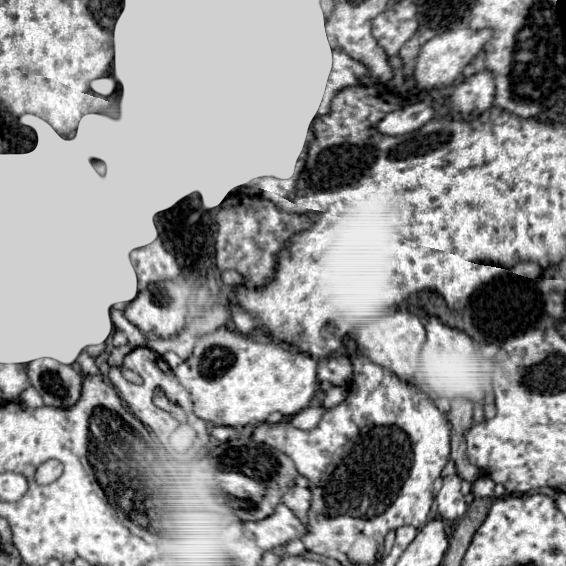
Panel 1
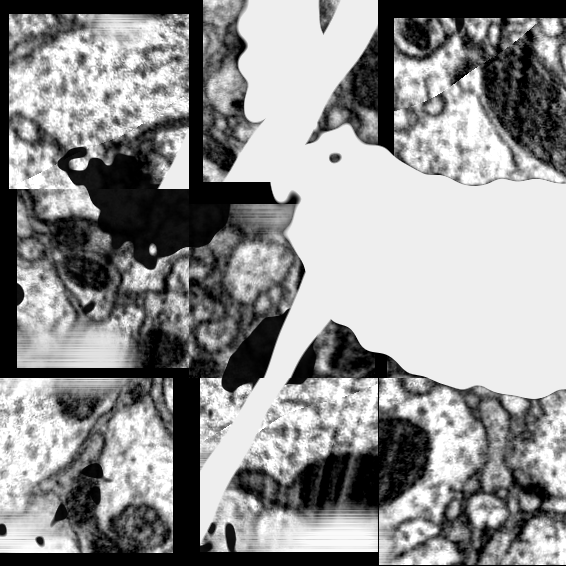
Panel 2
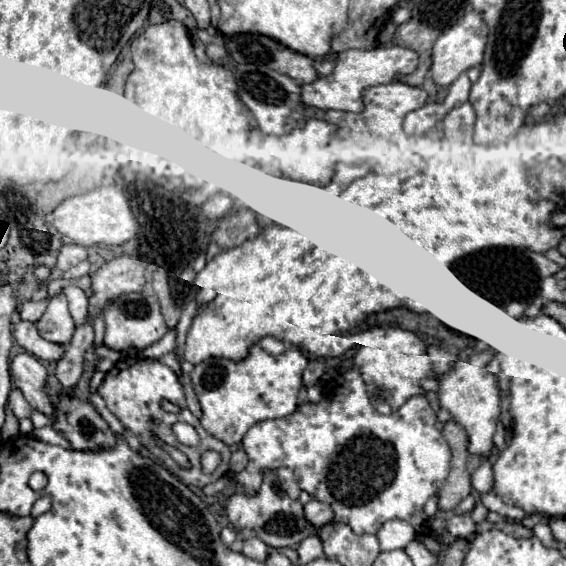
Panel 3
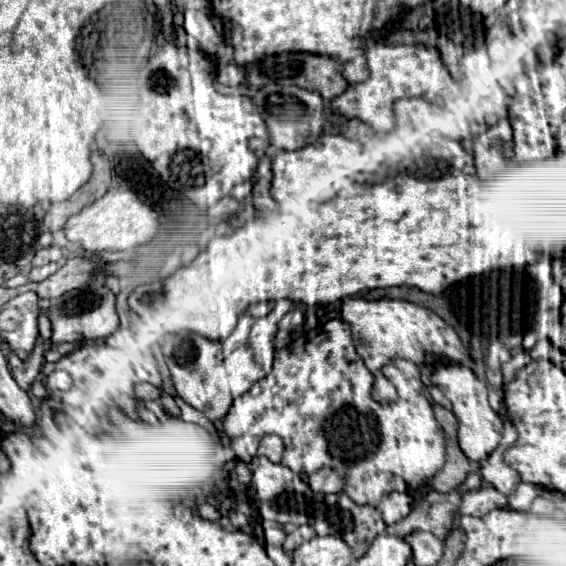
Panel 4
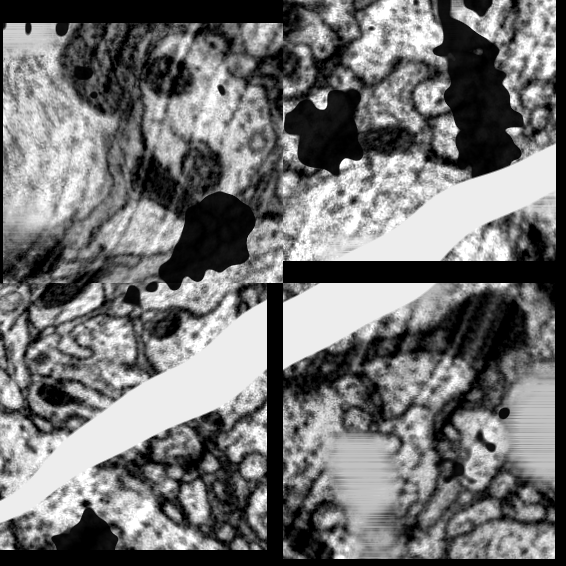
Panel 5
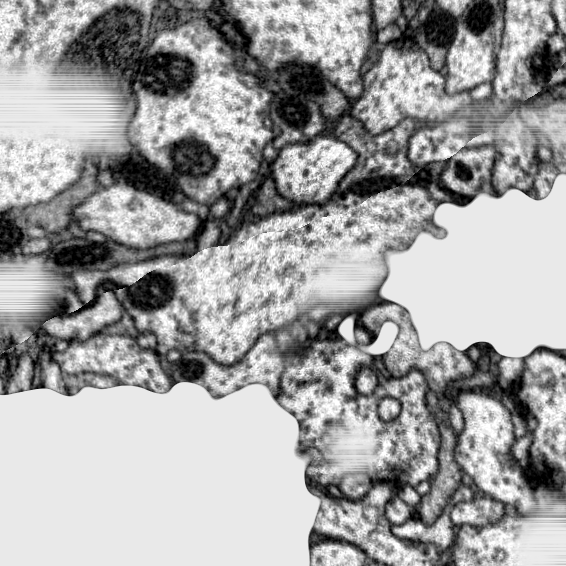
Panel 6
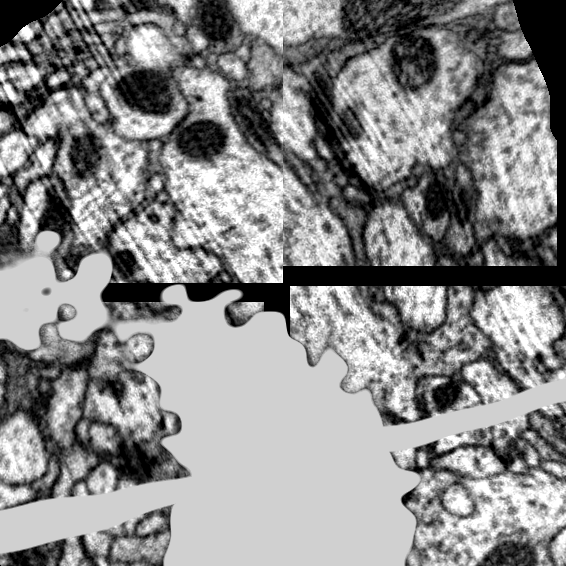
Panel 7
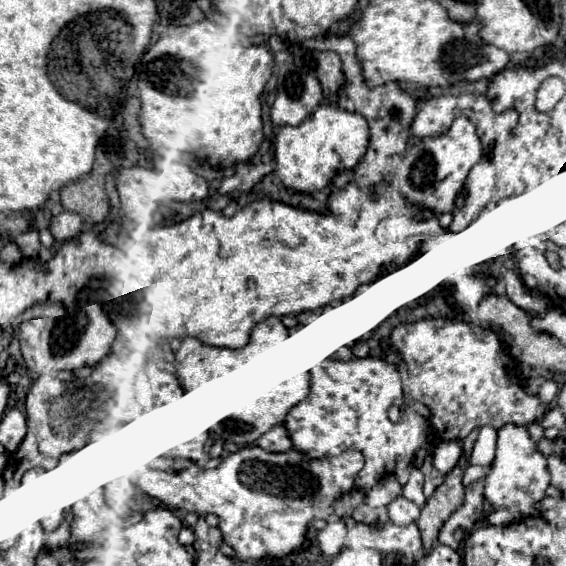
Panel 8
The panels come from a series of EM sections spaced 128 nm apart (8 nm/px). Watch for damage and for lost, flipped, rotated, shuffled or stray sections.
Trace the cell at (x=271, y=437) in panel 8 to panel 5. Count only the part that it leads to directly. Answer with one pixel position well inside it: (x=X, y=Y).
(x=255, y=467)

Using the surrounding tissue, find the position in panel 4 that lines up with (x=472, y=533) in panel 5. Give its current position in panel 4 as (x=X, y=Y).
(x=482, y=518)

